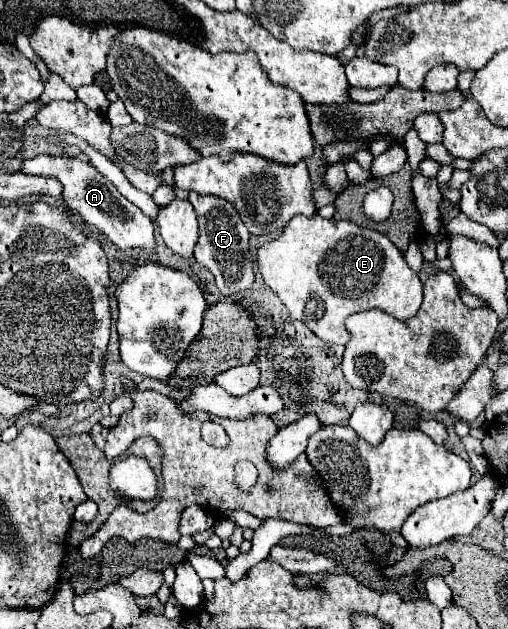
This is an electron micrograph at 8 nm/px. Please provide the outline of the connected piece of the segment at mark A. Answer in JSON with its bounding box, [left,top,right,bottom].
[22,155,154,253]

